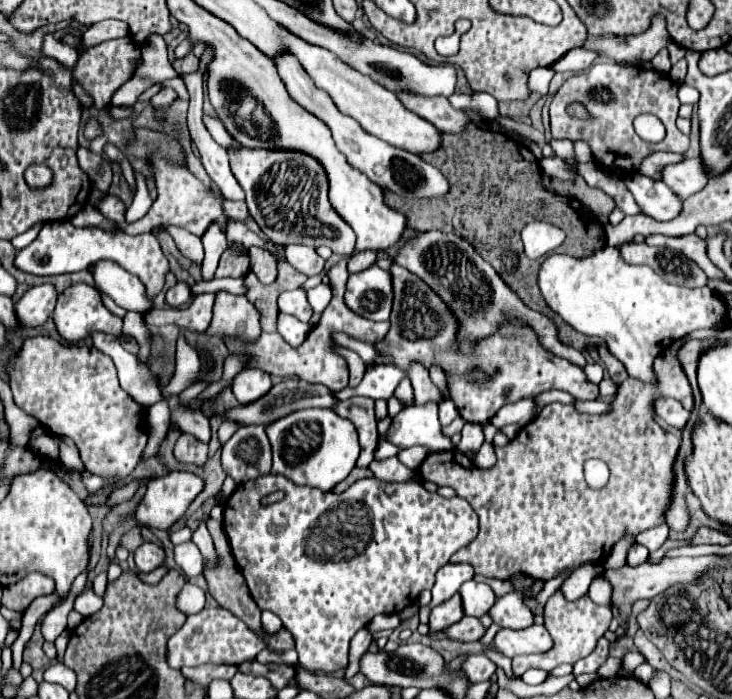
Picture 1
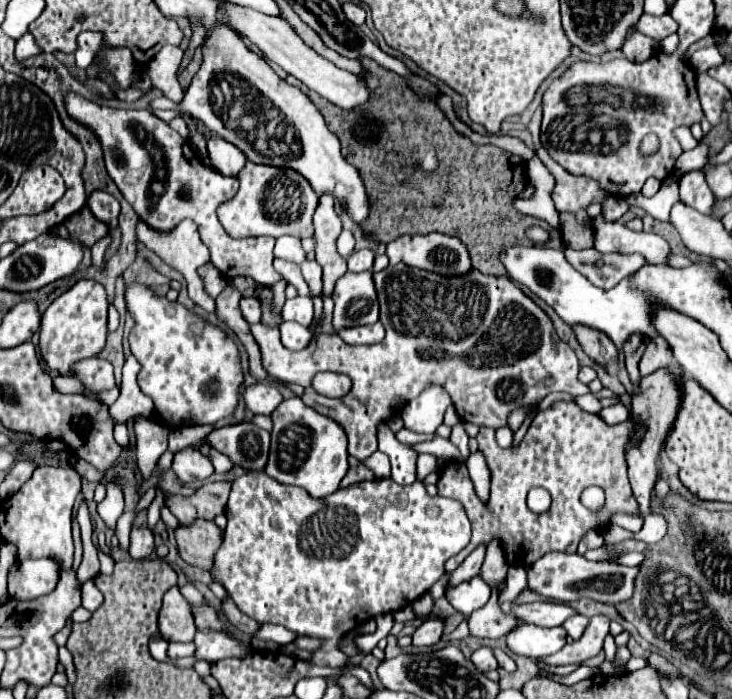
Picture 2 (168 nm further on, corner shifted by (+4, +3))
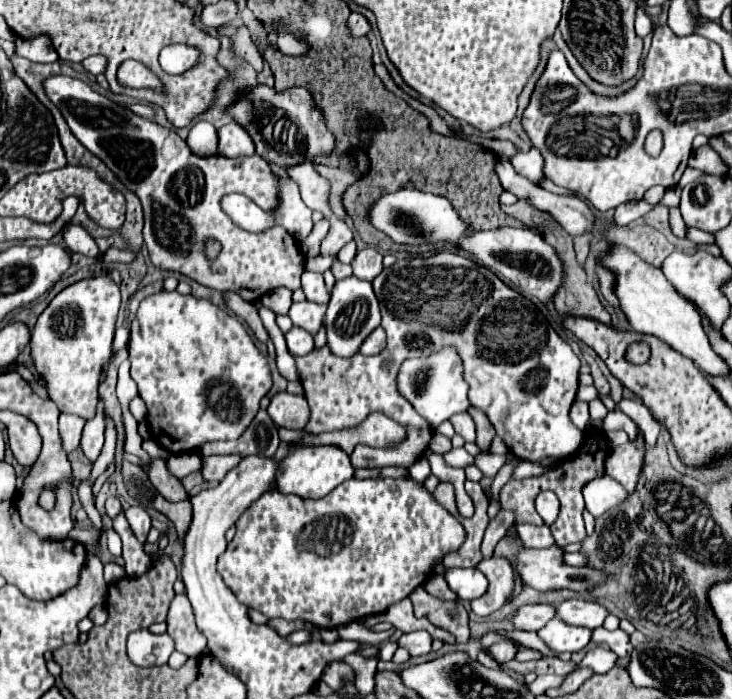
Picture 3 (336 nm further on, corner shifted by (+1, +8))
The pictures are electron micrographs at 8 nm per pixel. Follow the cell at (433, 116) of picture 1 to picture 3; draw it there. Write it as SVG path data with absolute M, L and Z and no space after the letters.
M278 27L278 41L276 41L278 49L286 55L304 55L308 51L306 43L298 41L292 33L288 33L284 27Z

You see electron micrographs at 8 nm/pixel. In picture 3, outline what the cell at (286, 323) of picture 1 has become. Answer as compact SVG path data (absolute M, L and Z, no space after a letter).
M292 327L292 329L286 333L286 343L288 343L288 351L290 351L294 357L308 355L308 353L314 349L314 339L312 339L312 335L308 335L308 331L304 331L304 329L300 329L300 327Z

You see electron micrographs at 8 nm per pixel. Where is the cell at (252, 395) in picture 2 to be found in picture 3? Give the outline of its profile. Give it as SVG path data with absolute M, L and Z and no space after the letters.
M286 391L272 397L268 413L284 429L304 429L310 419L310 407L304 395L290 395Z

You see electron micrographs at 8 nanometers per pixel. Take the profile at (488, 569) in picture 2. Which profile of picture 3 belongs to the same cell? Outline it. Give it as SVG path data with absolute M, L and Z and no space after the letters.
M524 605L516 611L512 623L516 629L540 631L554 617L556 617L554 605Z

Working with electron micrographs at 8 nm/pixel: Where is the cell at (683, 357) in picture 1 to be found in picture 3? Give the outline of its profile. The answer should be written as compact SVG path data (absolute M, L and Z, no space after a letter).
M638 437L638 441L610 449L610 455L606 455L606 475L622 483L622 487L632 493L640 473L638 469L642 467L640 463L642 455L644 455L642 437Z

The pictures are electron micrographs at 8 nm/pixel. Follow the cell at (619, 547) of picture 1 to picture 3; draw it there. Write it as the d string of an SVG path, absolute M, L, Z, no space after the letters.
M604 475L604 477L592 479L590 483L586 483L582 495L584 495L584 501L586 501L586 509L594 517L600 517L608 509L622 503L622 499L628 497L628 491L618 481Z

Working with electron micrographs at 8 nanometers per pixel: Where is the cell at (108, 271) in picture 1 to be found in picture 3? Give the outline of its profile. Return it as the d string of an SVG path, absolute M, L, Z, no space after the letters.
M160 291L140 303L130 331L132 379L148 409L150 435L160 447L180 455L202 443L242 437L262 397L272 389L272 373L268 359L236 317L208 299Z

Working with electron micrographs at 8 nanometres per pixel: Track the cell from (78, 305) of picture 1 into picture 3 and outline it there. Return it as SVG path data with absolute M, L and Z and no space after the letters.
M92 277L76 281L60 291L50 305L38 317L32 333L30 333L30 349L32 349L32 363L40 377L46 381L48 397L58 405L62 413L78 415L84 419L92 419L96 413L98 401L98 377L102 365L110 359L112 353L112 339L114 339L114 325L120 309L120 289L110 277Z

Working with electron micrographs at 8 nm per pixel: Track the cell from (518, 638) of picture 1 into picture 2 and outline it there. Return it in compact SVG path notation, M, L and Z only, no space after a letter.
M519 624L505 636L507 648L513 654L539 658L555 654L567 642L567 632L563 628L541 628L533 624Z

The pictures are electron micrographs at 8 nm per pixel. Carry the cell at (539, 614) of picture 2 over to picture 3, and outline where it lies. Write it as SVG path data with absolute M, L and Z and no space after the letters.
M568 599L562 605L556 607L558 617L570 625L582 625L588 629L596 629L604 623L604 619L610 615L610 611L596 603L596 601L586 601L586 599Z

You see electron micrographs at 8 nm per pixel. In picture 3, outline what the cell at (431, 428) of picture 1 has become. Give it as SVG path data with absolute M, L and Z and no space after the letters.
M442 347L442 351L436 351L430 357L406 359L398 371L398 389L402 391L402 397L416 409L416 413L426 417L434 429L454 413L470 407L468 387L462 379L462 359L454 347Z

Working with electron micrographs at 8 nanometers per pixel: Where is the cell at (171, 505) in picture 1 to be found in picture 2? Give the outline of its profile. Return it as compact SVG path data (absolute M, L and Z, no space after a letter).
M141 416L135 420L135 436L137 436L137 466L143 478L151 478L157 466L157 460L167 450L167 434L153 416Z

